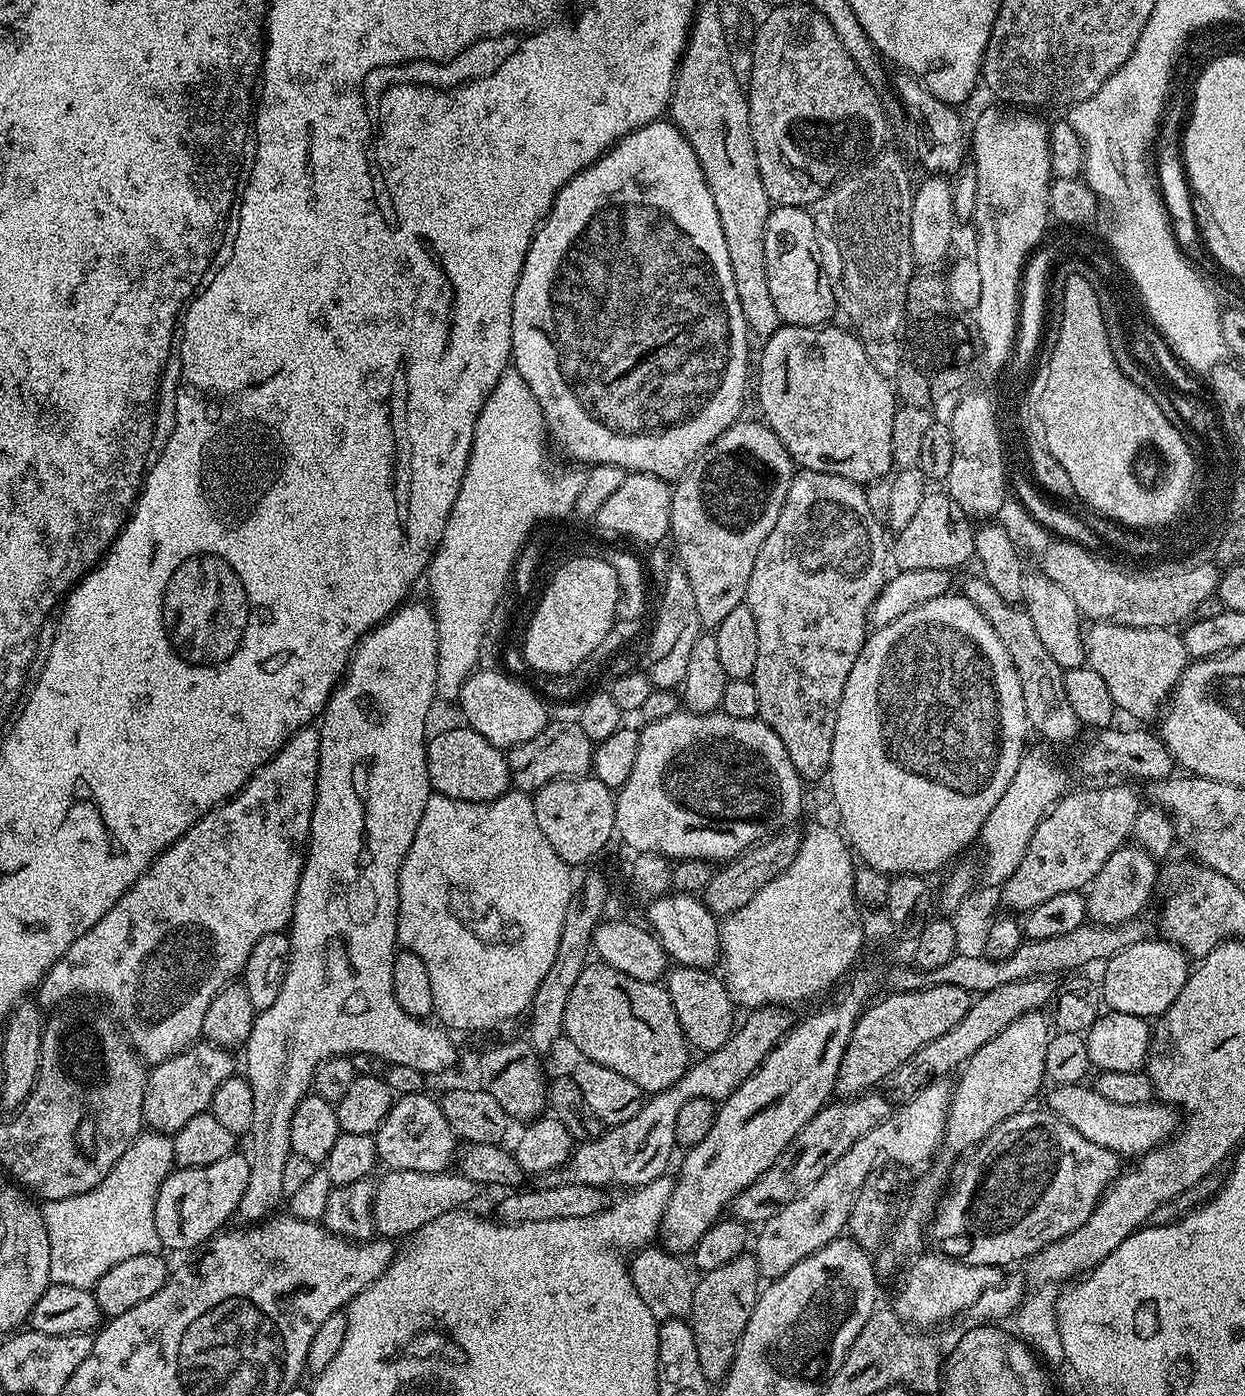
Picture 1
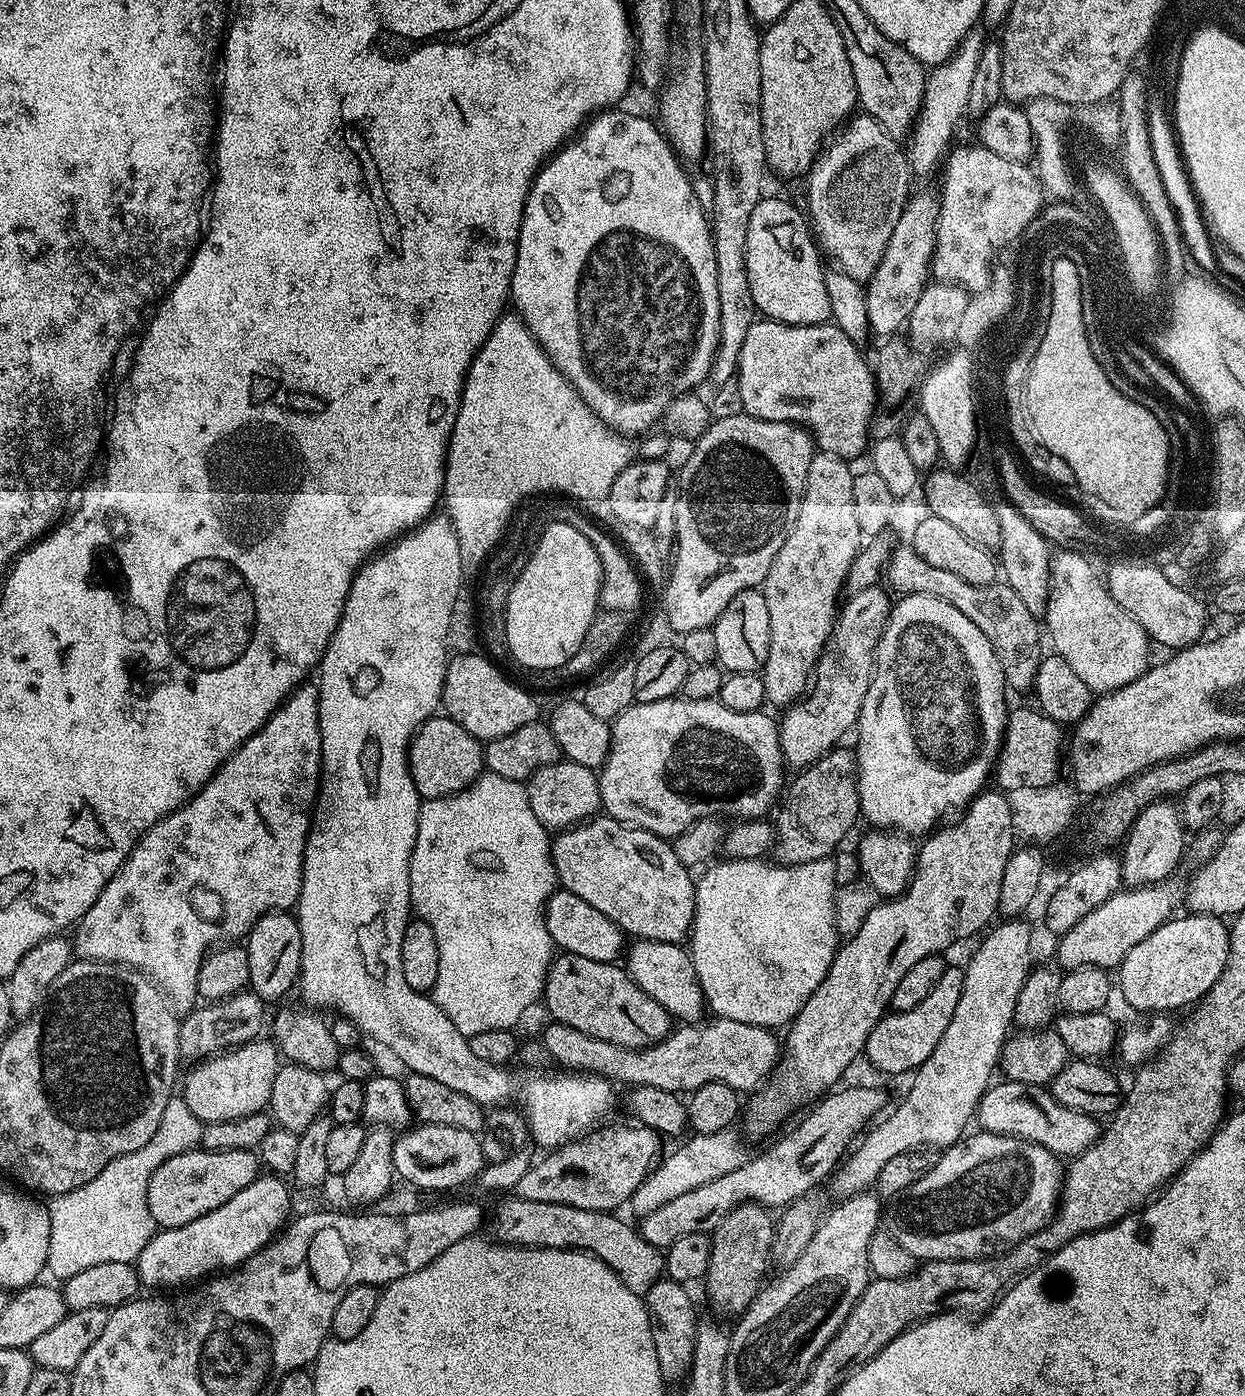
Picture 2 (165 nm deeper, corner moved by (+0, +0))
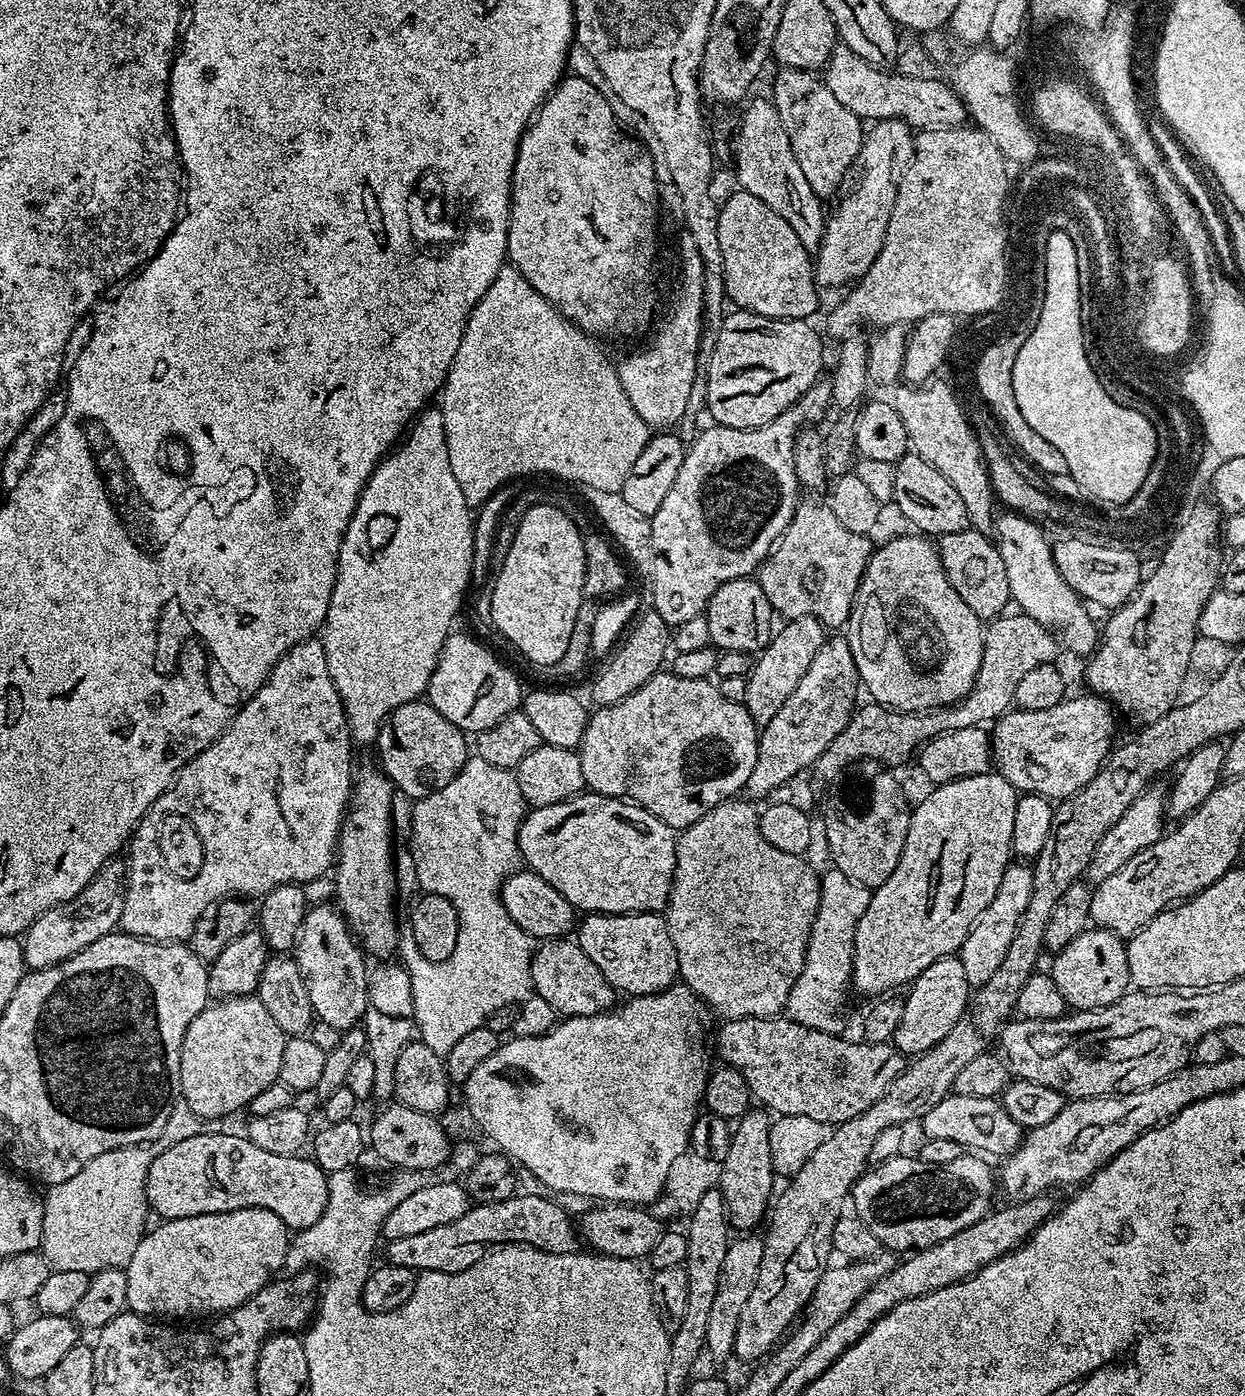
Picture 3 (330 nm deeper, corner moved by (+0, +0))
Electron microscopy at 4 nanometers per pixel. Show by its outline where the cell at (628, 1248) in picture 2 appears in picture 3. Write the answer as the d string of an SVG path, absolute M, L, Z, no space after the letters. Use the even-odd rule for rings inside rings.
M517 1194L502 1202L476 1204L469 1207L462 1218L455 1222L446 1222L446 1226L434 1226L434 1230L426 1230L423 1234L414 1234L407 1238L394 1238L387 1241L387 1263L394 1266L406 1266L411 1272L461 1272L470 1270L474 1262L478 1262L489 1250L505 1244L524 1244L527 1248L537 1248L550 1254L566 1254L573 1251L578 1244L578 1232L574 1227L573 1217L564 1213L562 1208L546 1198Z

